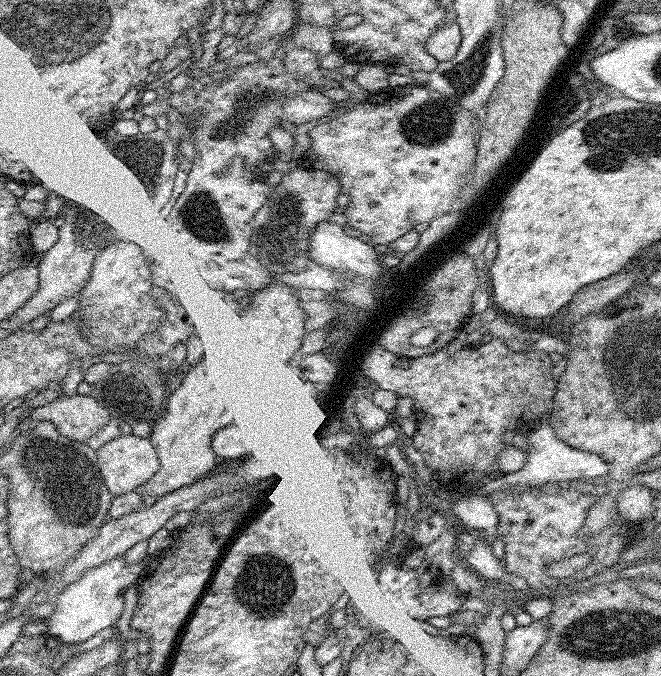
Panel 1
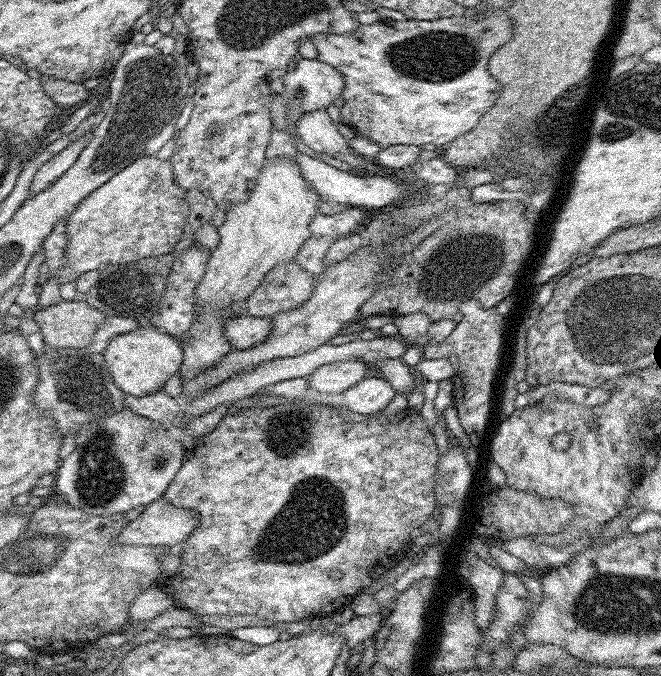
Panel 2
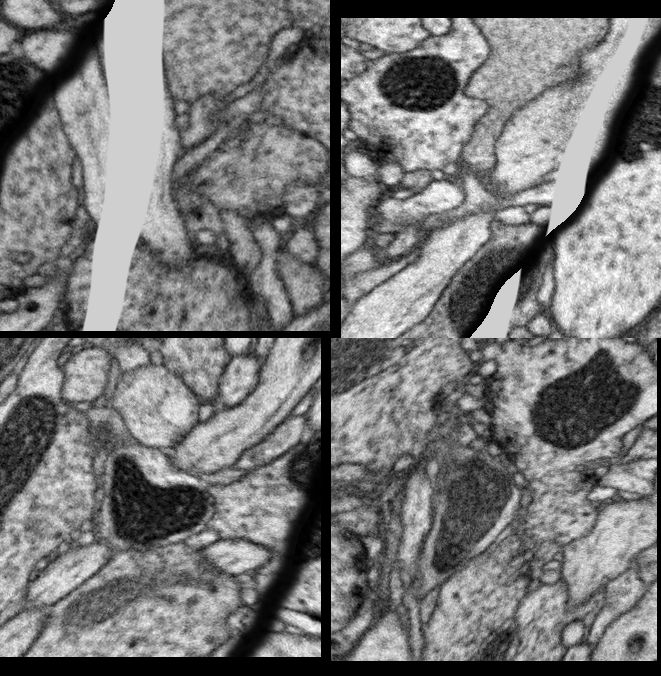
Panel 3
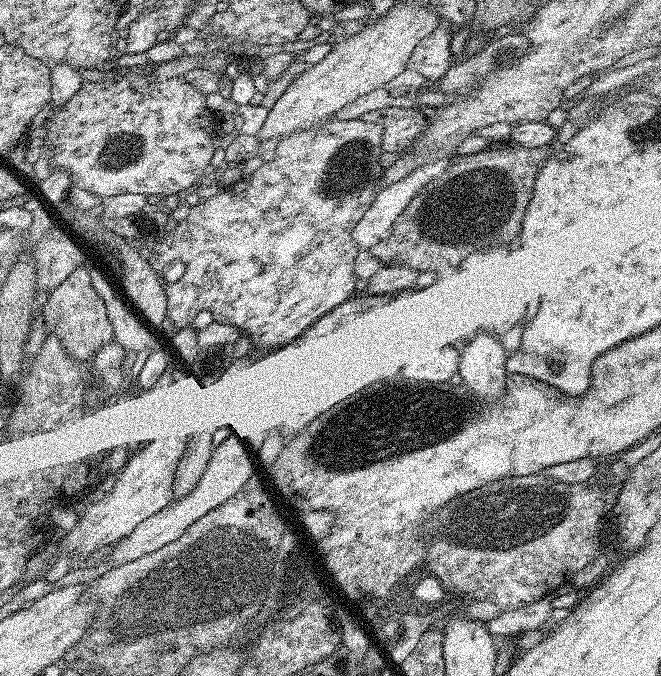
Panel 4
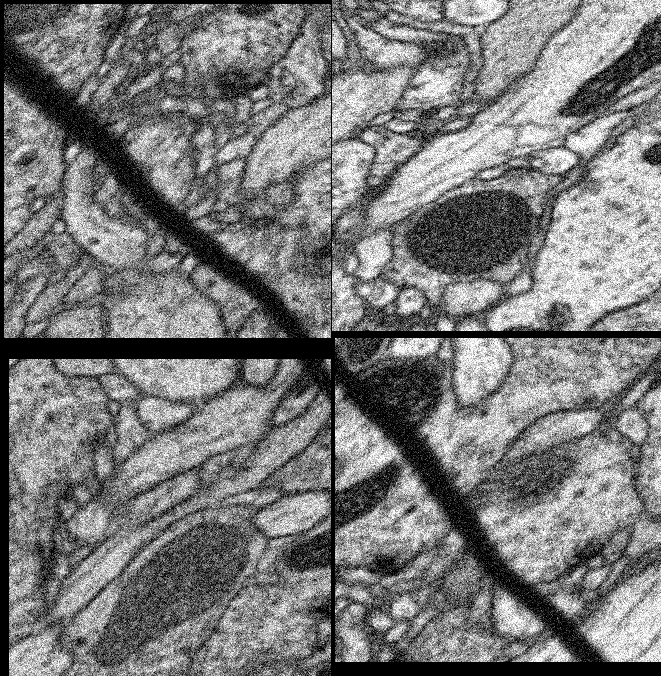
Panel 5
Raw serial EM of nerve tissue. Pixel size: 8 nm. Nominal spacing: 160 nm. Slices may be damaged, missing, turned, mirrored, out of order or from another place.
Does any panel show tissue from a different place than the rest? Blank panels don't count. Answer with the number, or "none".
none

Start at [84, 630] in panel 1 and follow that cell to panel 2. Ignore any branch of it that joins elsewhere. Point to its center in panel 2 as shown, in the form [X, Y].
[124, 461]

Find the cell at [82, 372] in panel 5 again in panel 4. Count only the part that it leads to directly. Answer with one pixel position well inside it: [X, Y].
[80, 320]

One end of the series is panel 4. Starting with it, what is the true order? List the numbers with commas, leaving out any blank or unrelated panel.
4, 5, 3, 2, 1

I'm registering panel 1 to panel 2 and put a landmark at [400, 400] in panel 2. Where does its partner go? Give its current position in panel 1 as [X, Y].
[366, 422]

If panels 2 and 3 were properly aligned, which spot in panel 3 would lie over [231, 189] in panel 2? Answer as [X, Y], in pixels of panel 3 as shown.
[568, 549]

